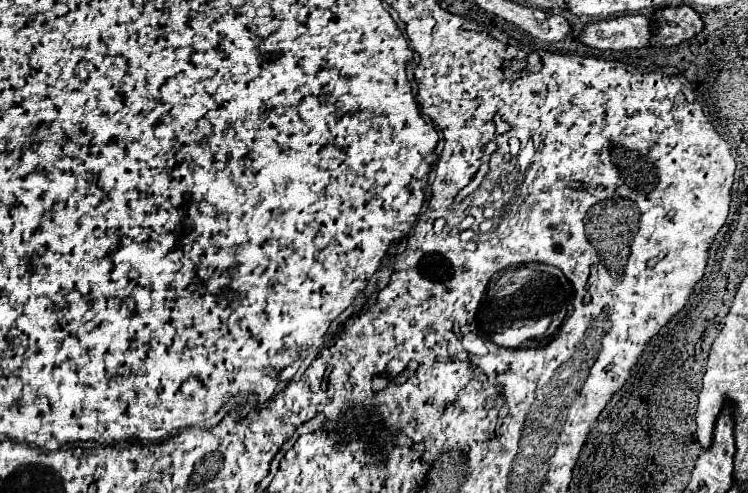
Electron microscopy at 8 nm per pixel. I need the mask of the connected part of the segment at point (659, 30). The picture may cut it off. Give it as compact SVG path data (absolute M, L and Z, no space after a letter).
M676 6L658 10L654 14L656 28L654 28L654 46L674 46L684 40L690 40L704 28L704 20L696 10L690 6Z

